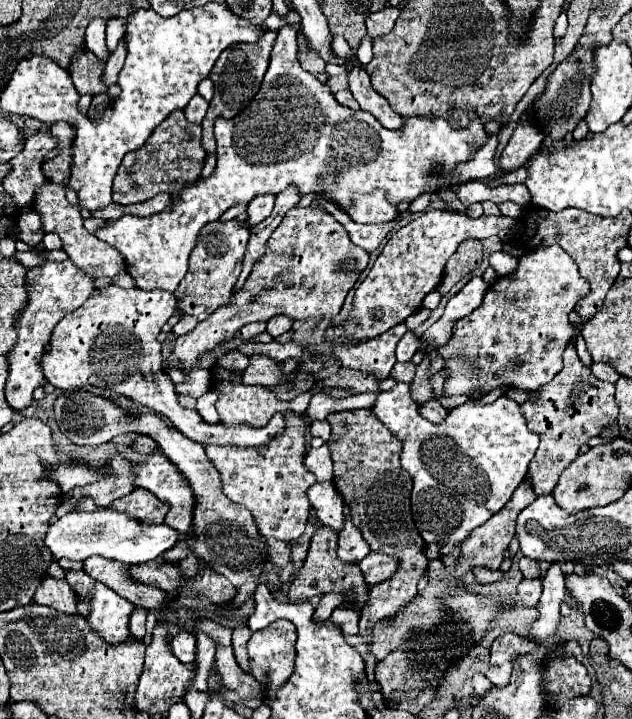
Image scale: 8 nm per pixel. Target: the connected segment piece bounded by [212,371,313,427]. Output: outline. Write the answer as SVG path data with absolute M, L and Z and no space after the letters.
M212 371L212 387L220 389L220 399L216 401L216 409L220 415L220 421L226 425L236 425L236 423L248 423L254 427L262 427L270 415L274 415L276 411L294 411L295 413L304 413L309 405L313 395L312 391L306 391L299 394L291 401L280 401L276 399L274 391L268 387L260 387L260 385L242 385L240 383L240 375L242 373L232 373L232 371Z

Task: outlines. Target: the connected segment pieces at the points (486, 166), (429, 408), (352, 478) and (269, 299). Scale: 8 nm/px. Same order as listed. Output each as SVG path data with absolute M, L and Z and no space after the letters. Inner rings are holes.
M490 135L488 143L476 153L476 159L472 159L472 163L464 163L464 167L460 167L460 183L470 181L470 179L490 177L498 171L498 167L494 165L494 159L492 159L496 145L498 145L496 135Z
M436 399L420 405L420 415L428 417L428 421L432 421L432 423L444 421L448 413L450 413L450 409L446 409L444 405L440 405L440 401L436 401Z
M370 409L330 413L326 419L332 425L334 439L330 445L334 485L352 509L352 523L362 531L372 551L392 555L398 561L398 569L390 579L370 587L370 599L360 611L360 633L368 635L374 623L396 615L416 597L416 585L428 565L428 557L424 555L426 543L410 513L412 479L400 465L402 443L376 419L376 415L372 415Z
M306 207L306 209L290 209L282 223L276 227L276 231L270 235L268 243L266 243L266 253L260 259L260 263L254 265L252 273L250 273L244 287L232 295L232 299L216 309L208 319L200 321L194 331L178 337L174 341L174 347L164 355L164 371L168 373L170 367L176 367L180 371L188 371L194 361L198 359L198 355L212 351L218 343L222 341L230 341L236 331L246 325L246 323L254 323L254 321L270 321L276 315L286 315L292 321L304 321L304 319L316 319L316 317L326 317L326 319L334 319L338 315L338 311L342 309L342 303L348 295L348 291L352 289L352 281L358 281L360 273L366 269L368 265L368 253L360 247L356 247L350 239L348 233L344 231L344 225L340 225L336 219L332 219L332 215L328 215L324 209L320 207Z

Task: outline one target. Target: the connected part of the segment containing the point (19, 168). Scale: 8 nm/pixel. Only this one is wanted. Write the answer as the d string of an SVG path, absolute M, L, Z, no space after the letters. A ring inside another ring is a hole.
M36 133L24 141L22 151L8 161L10 171L4 177L4 191L14 199L18 209L32 203L34 189L46 181L42 173L44 155L56 147L56 139L50 133Z

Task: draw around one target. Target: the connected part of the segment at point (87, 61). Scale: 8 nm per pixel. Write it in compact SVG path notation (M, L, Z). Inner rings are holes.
M80 51L70 67L70 75L72 75L72 81L76 85L76 91L80 95L106 93L106 87L100 83L102 71L104 71L104 63L100 63L94 53Z

